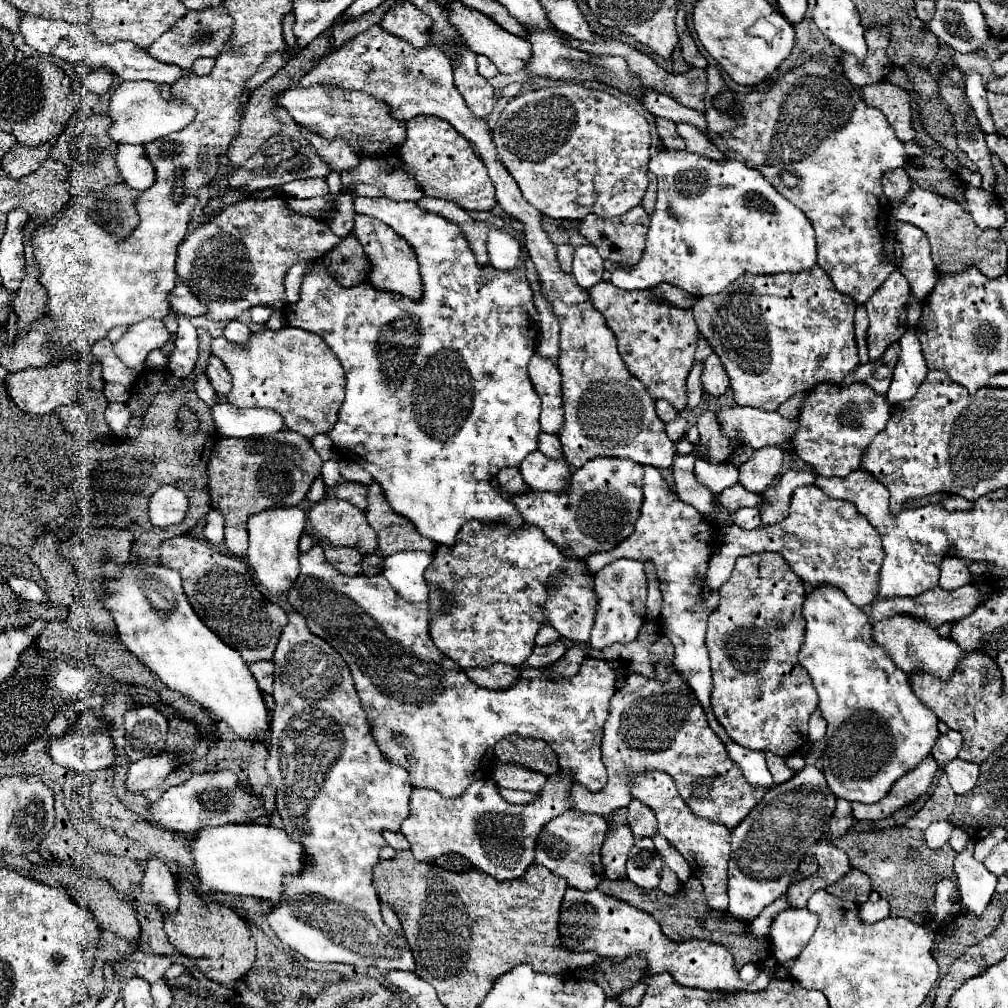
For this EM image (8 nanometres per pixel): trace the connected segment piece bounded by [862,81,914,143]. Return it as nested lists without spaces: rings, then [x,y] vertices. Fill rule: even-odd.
[[[880,81],[876,85],[864,85],[862,99],[886,115],[888,123],[902,143],[914,139],[914,129],[910,123],[910,95],[904,89],[888,81]]]

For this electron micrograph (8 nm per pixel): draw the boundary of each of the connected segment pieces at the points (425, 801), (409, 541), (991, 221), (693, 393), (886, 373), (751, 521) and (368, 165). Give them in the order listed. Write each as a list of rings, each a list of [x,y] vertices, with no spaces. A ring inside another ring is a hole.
[[[562,771],[548,777],[542,793],[528,805],[506,803],[492,781],[472,783],[464,795],[448,799],[432,789],[414,789],[410,799],[410,815],[402,823],[402,833],[410,843],[416,861],[432,863],[436,857],[458,853],[466,857],[476,869],[492,875],[498,881],[510,881],[524,875],[526,867],[534,863],[534,847],[540,829],[548,819],[558,817],[570,809],[568,789],[572,781]]]
[[[372,483],[368,487],[368,507],[366,517],[370,527],[378,535],[378,557],[388,557],[398,551],[406,549],[420,549],[420,551],[434,551],[436,543],[422,537],[416,527],[386,503],[382,495],[382,487],[378,483]]]
[[[968,185],[964,195],[966,195],[968,211],[972,213],[976,225],[980,229],[990,229],[990,227],[998,229],[1004,223],[1006,213],[1000,207],[1000,203],[992,191],[984,191],[984,189],[976,189],[976,187]]]
[[[694,363],[690,375],[688,375],[688,407],[690,409],[696,409],[702,401],[702,381],[700,381],[700,375],[702,375],[702,369],[704,365],[702,363]]]
[[[892,343],[892,347],[884,352],[884,355],[874,361],[874,363],[866,363],[866,365],[858,365],[852,373],[848,381],[858,381],[858,383],[866,383],[870,385],[876,393],[886,395],[890,381],[892,381],[892,371],[896,365],[900,353],[900,343]]]
[[[758,507],[754,509],[740,509],[732,515],[732,521],[738,523],[740,527],[744,529],[754,529],[754,527],[760,527],[760,511]]]
[[[362,157],[358,169],[342,173],[342,193],[356,197],[388,195],[394,201],[418,201],[424,197],[418,183],[402,169],[386,173],[378,159]]]

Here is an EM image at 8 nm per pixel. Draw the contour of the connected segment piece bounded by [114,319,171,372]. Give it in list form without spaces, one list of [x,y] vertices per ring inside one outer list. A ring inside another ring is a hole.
[[[145,319],[132,325],[122,339],[114,345],[116,355],[134,370],[142,372],[148,353],[153,349],[162,347],[171,338],[162,321]]]

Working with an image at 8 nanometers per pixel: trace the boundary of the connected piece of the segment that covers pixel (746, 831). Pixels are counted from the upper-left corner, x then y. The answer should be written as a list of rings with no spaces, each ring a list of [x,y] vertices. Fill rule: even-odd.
[[[806,765],[790,781],[766,791],[762,801],[732,833],[732,855],[728,869],[730,915],[740,921],[752,921],[770,903],[774,903],[774,899],[786,893],[800,859],[826,833],[836,799],[838,797],[832,795],[824,773],[814,765]]]

